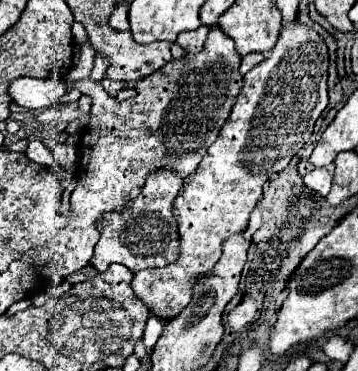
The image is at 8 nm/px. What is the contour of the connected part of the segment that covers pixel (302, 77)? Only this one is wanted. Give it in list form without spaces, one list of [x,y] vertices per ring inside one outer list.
[[[293,21],[279,35],[277,45],[267,53],[267,59],[253,67],[243,79],[243,89],[237,97],[237,103],[223,125],[217,141],[209,147],[207,155],[191,173],[185,177],[183,189],[177,193],[173,201],[173,215],[177,219],[179,235],[181,235],[181,257],[175,265],[167,265],[163,269],[143,269],[133,277],[135,295],[149,307],[151,313],[159,313],[165,321],[179,315],[179,311],[191,301],[193,285],[197,279],[205,277],[213,271],[215,263],[221,257],[221,245],[229,235],[243,233],[249,225],[249,215],[257,207],[259,197],[263,195],[263,187],[273,173],[283,171],[295,153],[311,139],[315,121],[327,107],[327,45],[325,41],[307,25]]]

